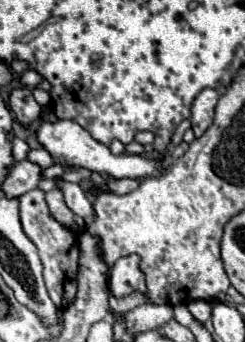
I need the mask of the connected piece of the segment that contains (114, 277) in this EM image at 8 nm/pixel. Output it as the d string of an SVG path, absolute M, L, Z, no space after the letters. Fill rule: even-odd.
M130 255L130 257L122 257L112 269L110 269L110 289L116 297L128 295L136 289L146 291L144 285L144 275L140 271L140 263L138 263L138 255Z

